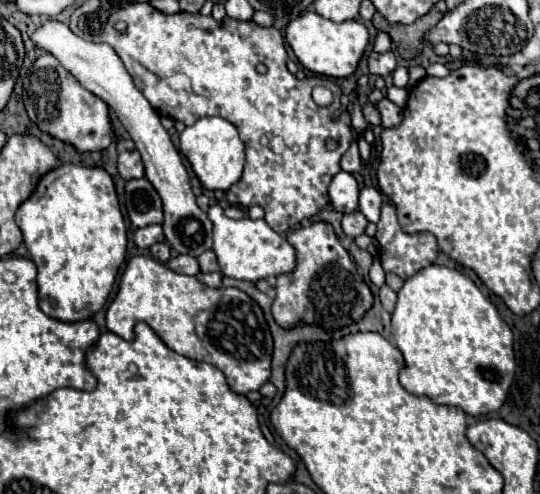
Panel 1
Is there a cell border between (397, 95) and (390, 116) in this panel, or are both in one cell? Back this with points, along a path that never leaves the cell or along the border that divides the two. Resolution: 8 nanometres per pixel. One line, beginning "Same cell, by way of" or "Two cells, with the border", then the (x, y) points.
Two cells, with the border (386, 96), (393, 103), (395, 103), (397, 107), (402, 108)

